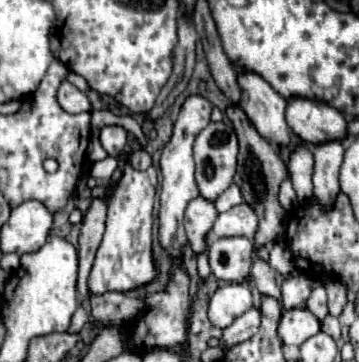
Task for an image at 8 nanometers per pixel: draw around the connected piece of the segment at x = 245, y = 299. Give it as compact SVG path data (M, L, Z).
M222 284L210 300L208 318L214 326L226 328L250 308L252 292L248 284Z

